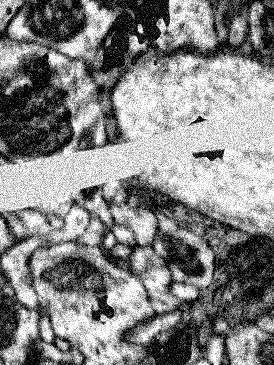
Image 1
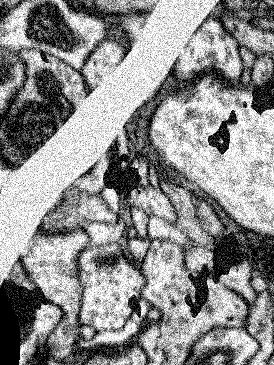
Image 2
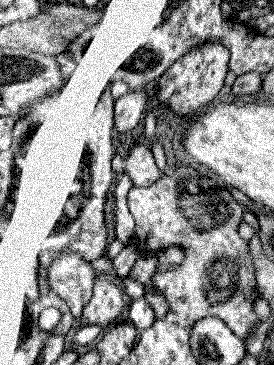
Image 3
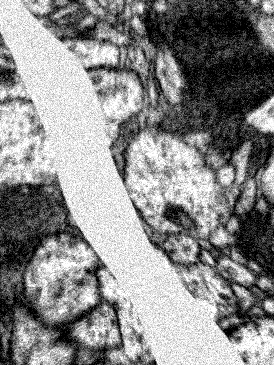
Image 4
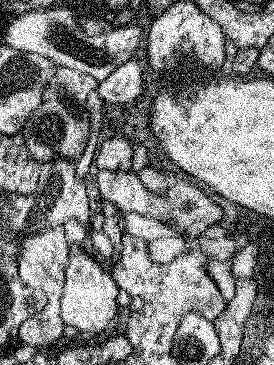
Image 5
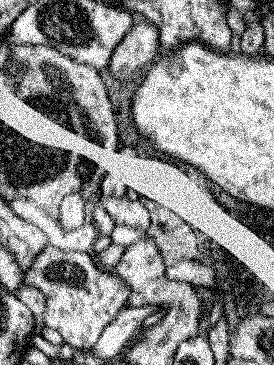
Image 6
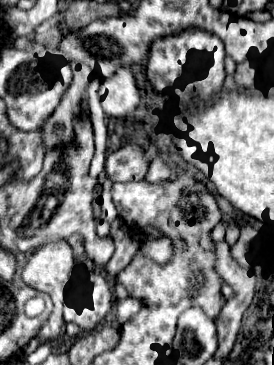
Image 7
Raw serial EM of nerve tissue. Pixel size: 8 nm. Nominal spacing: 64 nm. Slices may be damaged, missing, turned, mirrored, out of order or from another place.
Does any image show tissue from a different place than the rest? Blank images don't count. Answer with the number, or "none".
4

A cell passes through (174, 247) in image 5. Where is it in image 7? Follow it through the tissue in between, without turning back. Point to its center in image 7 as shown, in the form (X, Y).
(158, 250)

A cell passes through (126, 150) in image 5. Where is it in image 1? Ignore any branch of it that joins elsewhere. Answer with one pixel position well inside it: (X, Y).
(115, 194)

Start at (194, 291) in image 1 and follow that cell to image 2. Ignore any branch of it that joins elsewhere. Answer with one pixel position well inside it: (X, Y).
(236, 278)

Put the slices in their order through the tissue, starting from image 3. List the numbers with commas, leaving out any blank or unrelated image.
3, 7, 5, 2, 6, 1

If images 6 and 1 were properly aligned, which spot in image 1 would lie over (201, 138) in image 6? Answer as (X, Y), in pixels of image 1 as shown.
(197, 172)

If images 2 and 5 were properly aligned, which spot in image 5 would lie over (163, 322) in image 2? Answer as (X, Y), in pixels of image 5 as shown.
(154, 310)

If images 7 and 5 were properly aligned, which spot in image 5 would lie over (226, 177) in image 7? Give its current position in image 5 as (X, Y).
(227, 173)

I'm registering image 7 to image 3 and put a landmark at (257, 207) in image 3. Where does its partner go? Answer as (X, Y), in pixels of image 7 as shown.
(240, 212)

